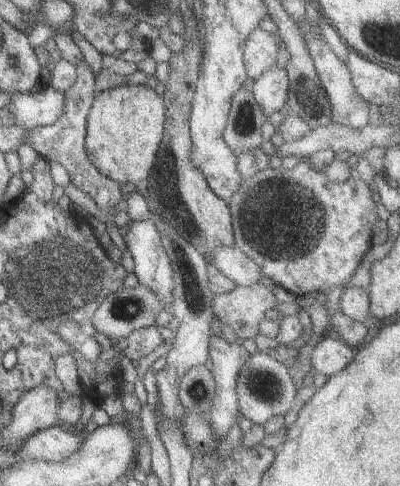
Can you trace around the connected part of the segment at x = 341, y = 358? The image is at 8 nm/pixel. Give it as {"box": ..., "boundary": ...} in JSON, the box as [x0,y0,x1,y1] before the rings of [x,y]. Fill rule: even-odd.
{"box":[310,332,356,377],"boundary":[[[327,332],[313,348],[310,360],[317,373],[331,377],[344,370],[353,361],[355,354],[356,348]]]}

